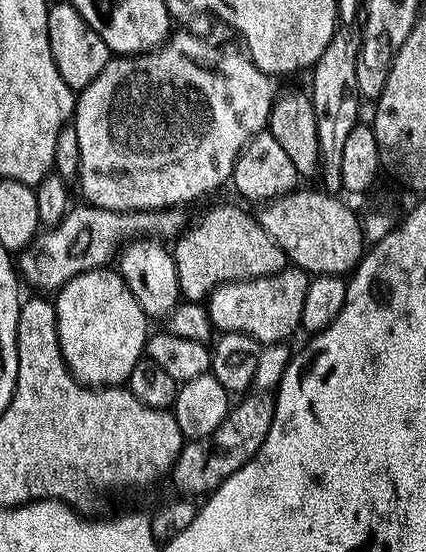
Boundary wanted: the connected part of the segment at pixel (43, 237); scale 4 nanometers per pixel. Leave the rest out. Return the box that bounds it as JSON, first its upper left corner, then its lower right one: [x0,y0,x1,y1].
[17,206,185,290]

